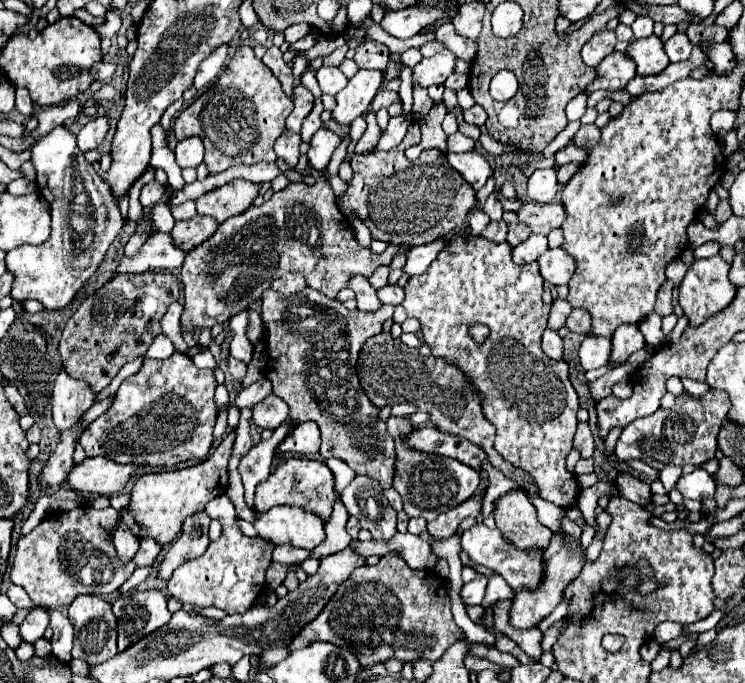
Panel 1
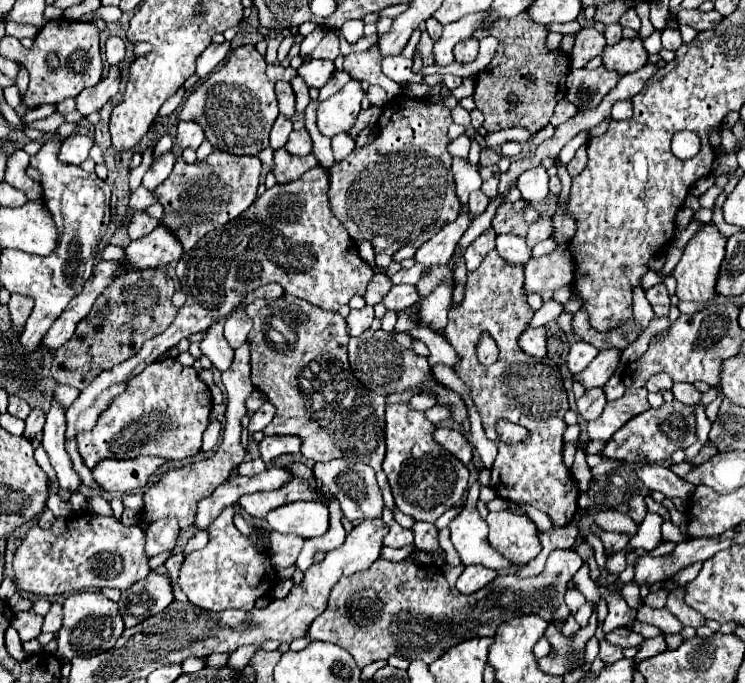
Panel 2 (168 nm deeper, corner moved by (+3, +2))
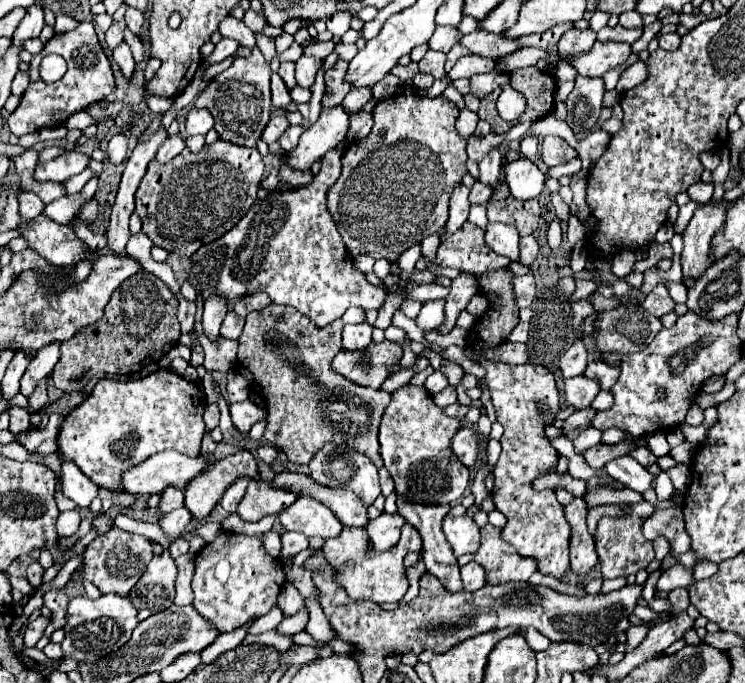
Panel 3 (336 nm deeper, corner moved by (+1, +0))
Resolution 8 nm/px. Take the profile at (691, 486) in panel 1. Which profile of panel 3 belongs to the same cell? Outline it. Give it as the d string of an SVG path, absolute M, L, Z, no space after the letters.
M620 456L620 458L614 458L606 464L606 472L626 484L628 488L636 490L636 492L644 492L648 488L652 488L652 474L640 466L632 456Z

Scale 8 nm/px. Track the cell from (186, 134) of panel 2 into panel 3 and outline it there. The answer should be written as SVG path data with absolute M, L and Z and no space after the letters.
M192 108L186 116L186 132L190 136L194 134L208 134L208 130L214 128L214 118L210 110L206 108Z

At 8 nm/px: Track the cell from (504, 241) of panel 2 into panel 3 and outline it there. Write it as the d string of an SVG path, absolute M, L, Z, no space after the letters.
M488 224L484 228L484 242L486 246L496 252L496 254L502 254L502 256L508 256L512 262L518 260L518 232L514 226L510 224Z

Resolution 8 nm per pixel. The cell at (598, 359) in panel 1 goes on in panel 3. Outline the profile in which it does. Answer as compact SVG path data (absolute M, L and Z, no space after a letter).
M576 338L574 344L562 354L560 370L562 370L564 380L584 374L584 370L586 370L586 346L584 346L582 338Z

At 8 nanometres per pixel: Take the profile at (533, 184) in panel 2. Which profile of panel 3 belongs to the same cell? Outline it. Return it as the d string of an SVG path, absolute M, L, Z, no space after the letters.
M528 158L504 162L504 180L516 200L536 198L544 186L544 174Z

